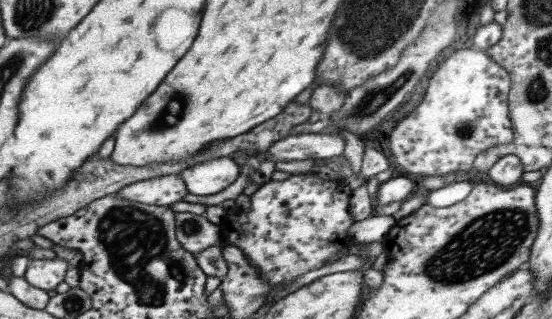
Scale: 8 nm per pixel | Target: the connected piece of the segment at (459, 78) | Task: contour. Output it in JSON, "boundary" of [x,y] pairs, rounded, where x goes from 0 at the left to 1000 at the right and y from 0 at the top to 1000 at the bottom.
{"boundary":[[[859,150],[821,157],[777,245],[766,310],[745,351],[723,373],[705,414],[705,483],[716,520],[732,549],[764,545],[799,552],[855,524],[857,495],[889,458],[922,451],[929,439],[928,395],[920,367],[918,313],[924,279],[924,238],[879,160]]]}

